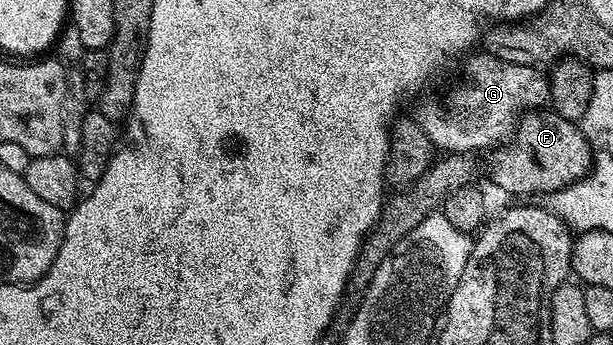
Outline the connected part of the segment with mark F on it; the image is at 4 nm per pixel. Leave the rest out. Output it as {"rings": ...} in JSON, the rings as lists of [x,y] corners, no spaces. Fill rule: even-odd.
{"rings":[[[541,108],[531,111],[520,119],[515,134],[499,148],[493,149],[492,163],[488,170],[492,173],[492,182],[500,190],[508,194],[545,194],[551,196],[557,190],[566,188],[570,184],[579,182],[590,173],[592,163],[592,146],[588,143],[587,136],[580,131],[577,123],[566,120],[551,108]]]}

